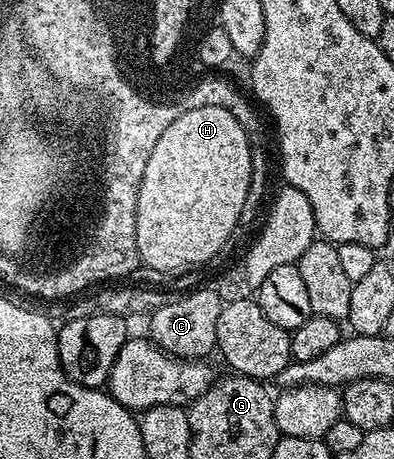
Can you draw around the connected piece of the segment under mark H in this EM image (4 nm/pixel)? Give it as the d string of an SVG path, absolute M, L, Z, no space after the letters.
M224 107L184 112L160 131L144 168L144 180L140 180L136 246L143 267L174 274L216 257L234 229L239 229L253 162L245 128Z

